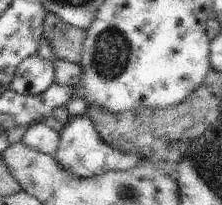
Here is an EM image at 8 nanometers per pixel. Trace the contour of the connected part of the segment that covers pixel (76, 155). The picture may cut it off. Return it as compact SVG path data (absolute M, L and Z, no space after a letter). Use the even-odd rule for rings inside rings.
M87 116L68 118L64 128L59 132L59 148L55 160L71 174L78 177L92 177L105 174L110 170L126 171L141 162L138 153L120 151L104 141L95 130L93 121Z

